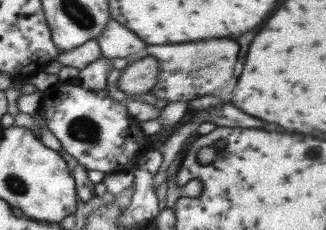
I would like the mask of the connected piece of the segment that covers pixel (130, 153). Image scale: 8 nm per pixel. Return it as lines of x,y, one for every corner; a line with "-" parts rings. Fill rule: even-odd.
72,84
55,86
44,97
40,116
60,141
62,149
71,154
86,170
118,173
134,172
147,152
149,136
129,113
126,101
116,101
106,89
90,90

